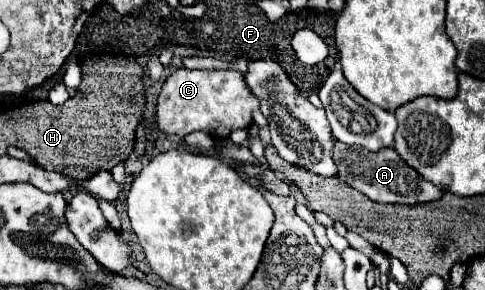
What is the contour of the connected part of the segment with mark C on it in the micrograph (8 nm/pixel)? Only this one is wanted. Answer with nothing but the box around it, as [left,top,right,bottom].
[157,68,259,138]

